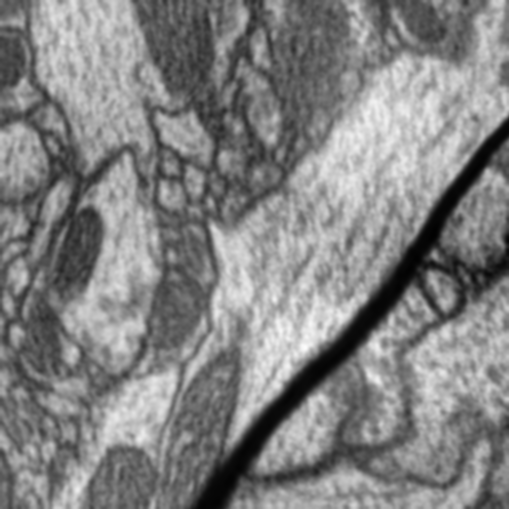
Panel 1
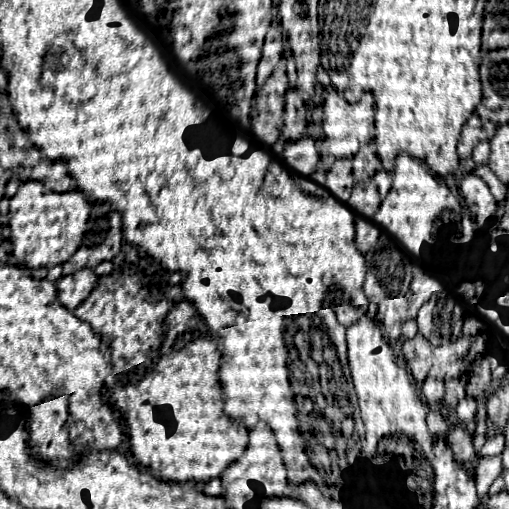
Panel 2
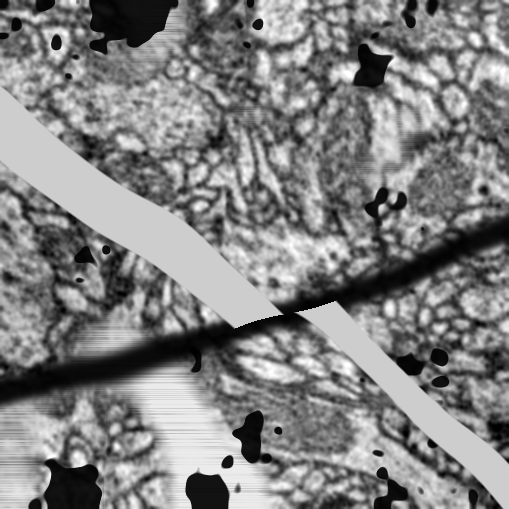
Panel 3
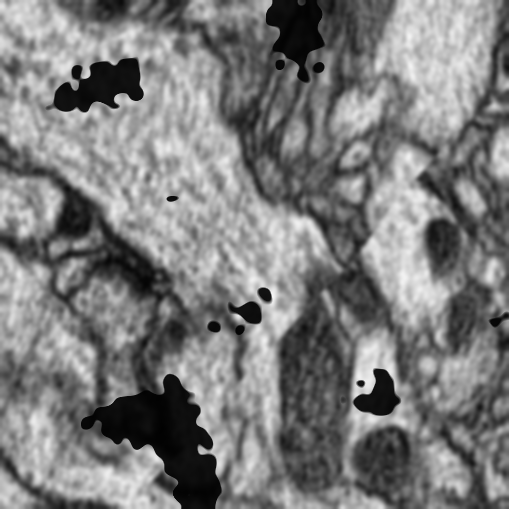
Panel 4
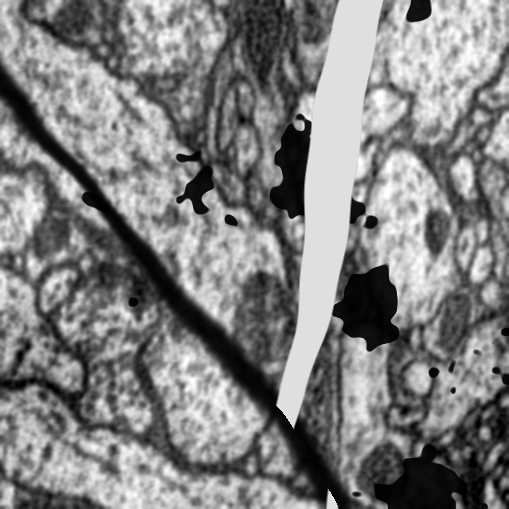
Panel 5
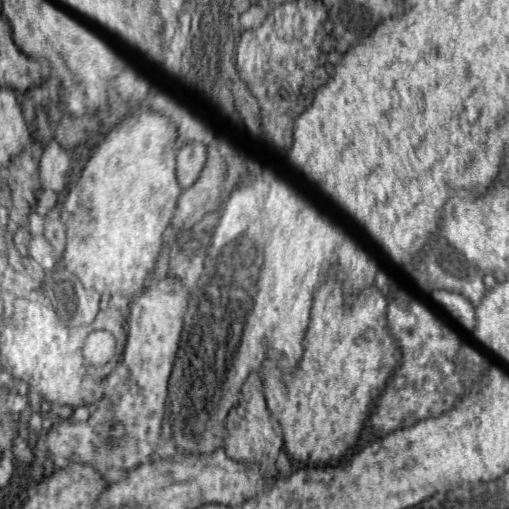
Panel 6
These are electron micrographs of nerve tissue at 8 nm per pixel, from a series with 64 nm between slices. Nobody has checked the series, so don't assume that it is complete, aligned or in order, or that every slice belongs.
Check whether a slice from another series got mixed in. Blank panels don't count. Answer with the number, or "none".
3

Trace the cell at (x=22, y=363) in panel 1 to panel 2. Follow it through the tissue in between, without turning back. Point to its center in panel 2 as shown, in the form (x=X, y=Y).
(x=439, y=319)

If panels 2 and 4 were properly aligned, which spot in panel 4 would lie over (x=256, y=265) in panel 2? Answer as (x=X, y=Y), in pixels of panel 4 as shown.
(x=236, y=274)

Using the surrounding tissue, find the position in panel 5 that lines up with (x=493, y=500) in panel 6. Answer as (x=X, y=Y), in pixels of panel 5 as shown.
(x=26, y=507)

